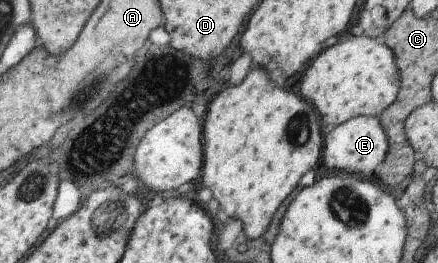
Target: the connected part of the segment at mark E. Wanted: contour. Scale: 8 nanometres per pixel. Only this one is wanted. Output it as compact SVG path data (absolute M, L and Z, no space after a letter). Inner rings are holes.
M356 116L324 131L320 163L328 170L352 172L371 179L375 169L384 161L388 142L378 117Z

